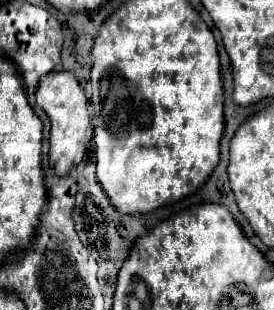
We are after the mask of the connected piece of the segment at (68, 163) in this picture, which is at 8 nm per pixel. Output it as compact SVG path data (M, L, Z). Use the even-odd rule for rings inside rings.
M60 70L52 72L40 80L36 92L36 104L48 114L52 128L50 128L50 166L54 168L56 176L64 176L74 170L88 152L90 142L90 116L86 108L86 96L74 74Z

